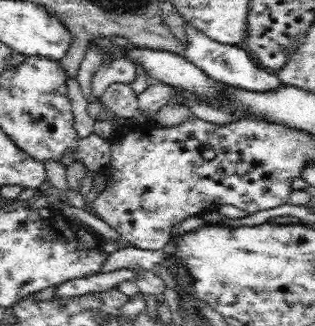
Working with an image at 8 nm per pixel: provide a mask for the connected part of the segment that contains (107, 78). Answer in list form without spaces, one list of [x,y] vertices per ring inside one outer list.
[[[120,56],[111,63],[104,62],[96,70],[92,79],[91,94],[99,98],[111,83],[133,83],[133,81],[135,81],[135,65],[131,60]]]

